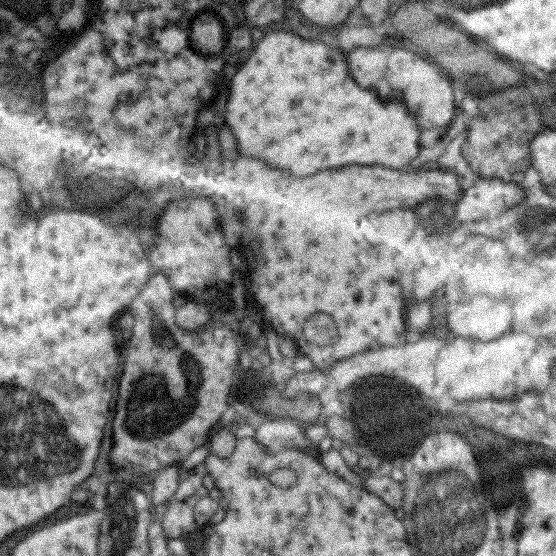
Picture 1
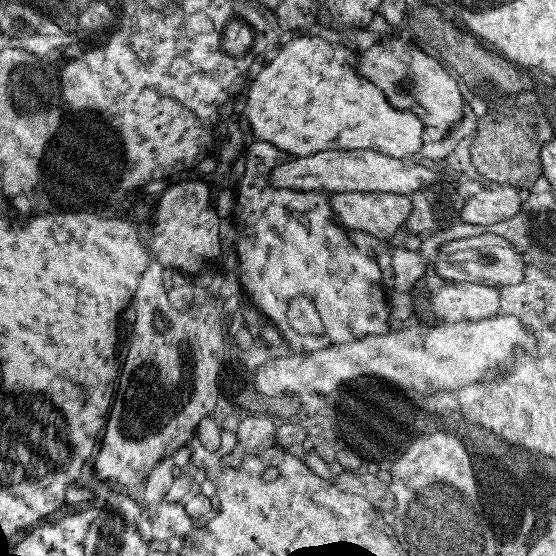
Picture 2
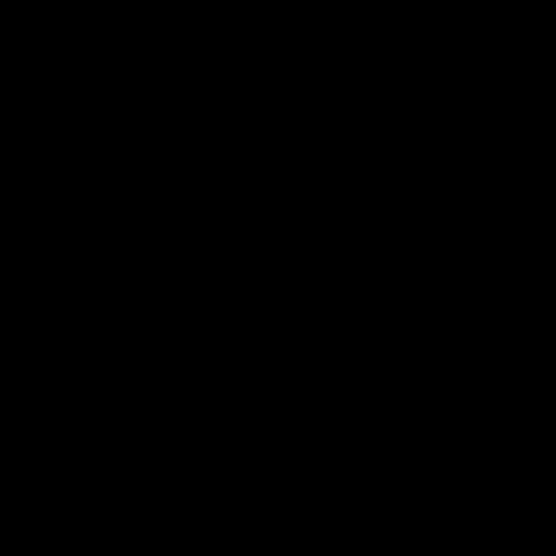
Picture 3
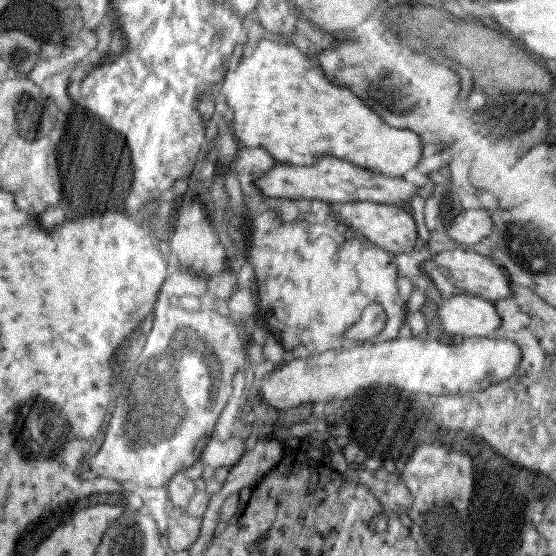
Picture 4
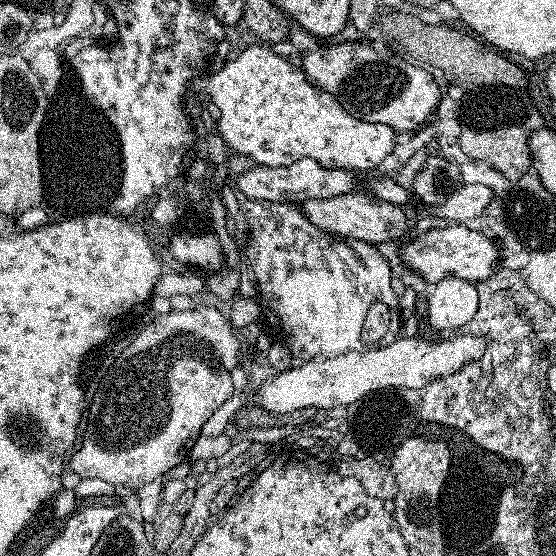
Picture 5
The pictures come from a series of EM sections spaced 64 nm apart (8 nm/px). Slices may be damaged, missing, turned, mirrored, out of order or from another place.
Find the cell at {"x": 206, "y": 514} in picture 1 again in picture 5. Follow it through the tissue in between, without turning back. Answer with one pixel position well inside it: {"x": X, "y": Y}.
{"x": 224, "y": 498}

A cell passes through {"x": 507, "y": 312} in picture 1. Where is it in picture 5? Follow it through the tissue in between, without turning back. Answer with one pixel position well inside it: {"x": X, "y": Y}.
{"x": 452, "y": 304}

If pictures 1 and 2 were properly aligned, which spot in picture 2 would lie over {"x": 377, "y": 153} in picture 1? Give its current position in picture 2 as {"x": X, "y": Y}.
{"x": 383, "y": 142}

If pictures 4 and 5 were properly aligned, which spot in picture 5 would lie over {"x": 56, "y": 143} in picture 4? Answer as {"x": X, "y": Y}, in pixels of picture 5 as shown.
{"x": 42, "y": 127}

